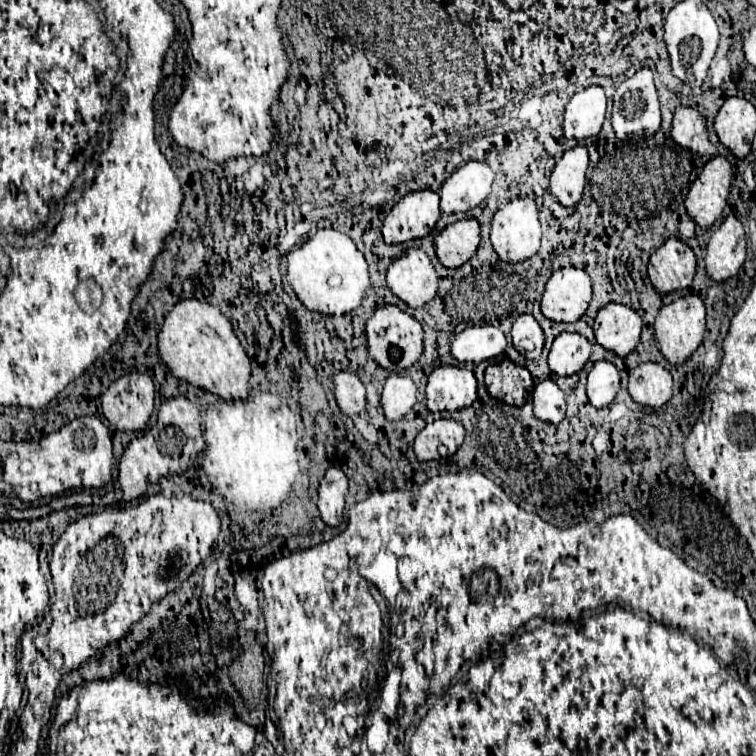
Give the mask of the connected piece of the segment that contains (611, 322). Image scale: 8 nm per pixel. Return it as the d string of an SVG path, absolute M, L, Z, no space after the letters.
M610 302L606 304L594 322L594 334L600 346L616 352L618 356L628 356L638 340L642 330L642 318L636 310L624 304Z

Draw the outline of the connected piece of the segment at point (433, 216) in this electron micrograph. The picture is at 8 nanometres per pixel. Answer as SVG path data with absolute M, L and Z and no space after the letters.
M430 188L414 190L400 198L388 212L382 226L386 244L398 244L430 234L440 218L438 204L440 196Z

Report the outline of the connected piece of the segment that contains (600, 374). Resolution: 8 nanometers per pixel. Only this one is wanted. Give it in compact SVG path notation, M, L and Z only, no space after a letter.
M600 360L588 372L588 398L596 408L608 406L620 390L620 374L608 360Z

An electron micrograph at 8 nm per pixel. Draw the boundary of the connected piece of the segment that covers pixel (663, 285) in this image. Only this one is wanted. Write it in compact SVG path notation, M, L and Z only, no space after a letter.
M668 238L648 262L648 276L660 294L688 288L696 272L696 256L678 238Z

